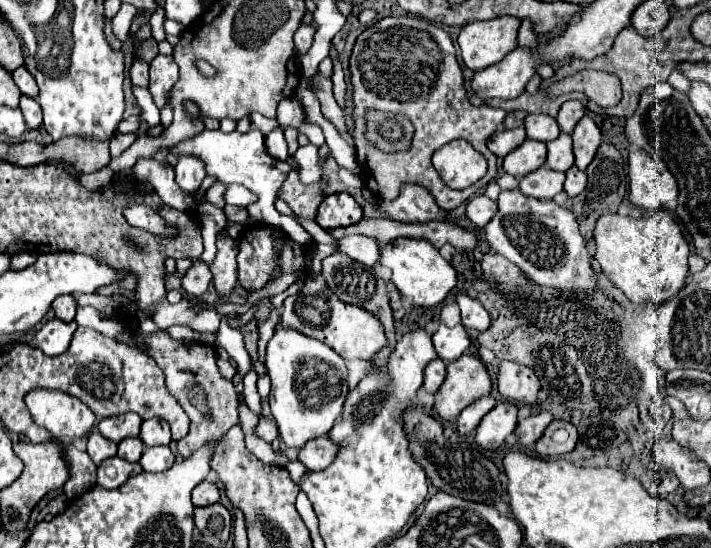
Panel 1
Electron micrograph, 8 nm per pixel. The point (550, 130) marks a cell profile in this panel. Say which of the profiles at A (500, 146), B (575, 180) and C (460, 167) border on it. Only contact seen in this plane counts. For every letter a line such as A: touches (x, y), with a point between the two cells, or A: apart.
A: touches (525, 131)
B: apart
C: apart

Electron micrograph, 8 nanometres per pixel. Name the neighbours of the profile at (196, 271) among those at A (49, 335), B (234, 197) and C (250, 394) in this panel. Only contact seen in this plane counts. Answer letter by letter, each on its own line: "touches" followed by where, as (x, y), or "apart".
A: apart
B: apart
C: apart

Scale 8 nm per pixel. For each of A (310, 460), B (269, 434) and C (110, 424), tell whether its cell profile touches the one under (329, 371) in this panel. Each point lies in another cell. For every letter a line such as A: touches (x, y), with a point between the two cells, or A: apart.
A: touches (310, 439)
B: touches (276, 426)
C: apart

